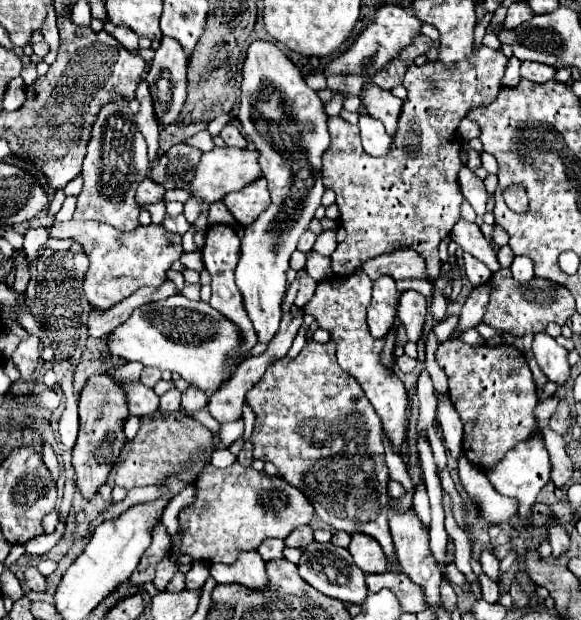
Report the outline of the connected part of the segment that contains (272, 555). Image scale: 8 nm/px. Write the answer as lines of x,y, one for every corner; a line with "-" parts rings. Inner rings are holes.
267,539
259,545
257,553
263,557
263,561
275,561
283,559
283,547
285,547
283,539

